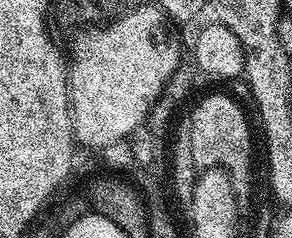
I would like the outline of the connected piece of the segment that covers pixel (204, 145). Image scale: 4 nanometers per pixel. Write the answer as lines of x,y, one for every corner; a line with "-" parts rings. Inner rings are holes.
209,93
193,109
187,120
192,158
198,170
223,168
233,184
237,200
237,215
249,209
249,165
255,161
253,133
240,105
225,93

